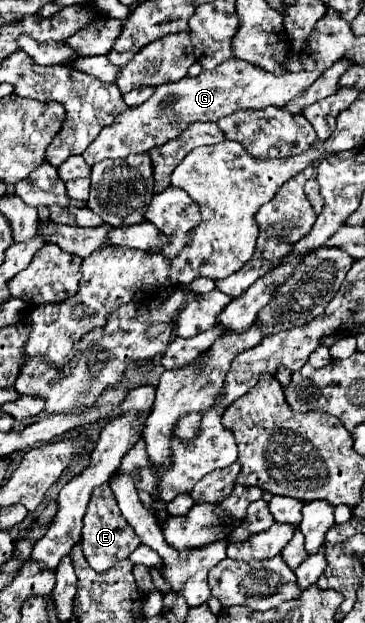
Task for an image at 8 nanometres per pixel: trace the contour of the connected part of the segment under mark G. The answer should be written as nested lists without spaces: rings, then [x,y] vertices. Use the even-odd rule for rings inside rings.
[[[227,59],[215,69],[201,71],[197,77],[183,77],[177,83],[159,85],[143,105],[127,109],[115,117],[113,125],[105,127],[85,149],[83,159],[87,165],[95,165],[103,159],[123,159],[131,153],[147,153],[153,147],[161,147],[167,141],[177,139],[191,123],[219,121],[239,109],[265,109],[269,105],[283,107],[301,95],[317,77],[319,73],[315,71],[275,75],[243,59]]]

